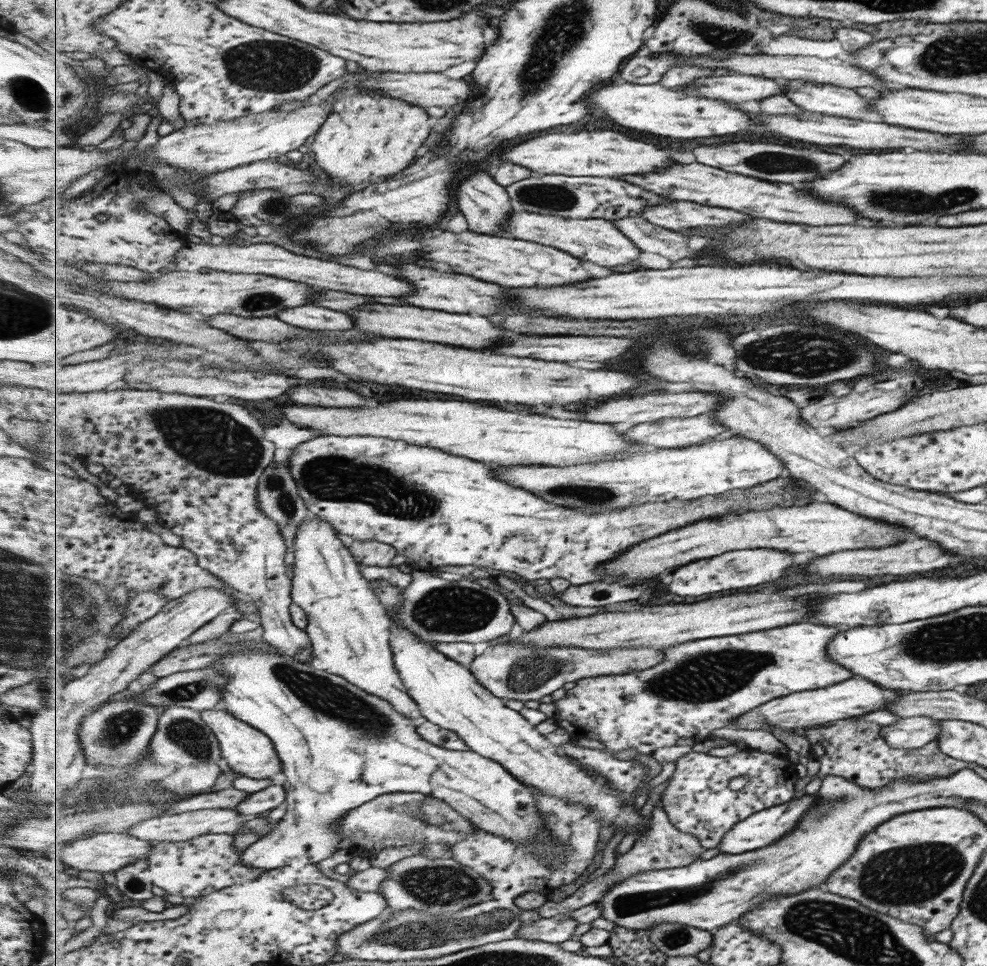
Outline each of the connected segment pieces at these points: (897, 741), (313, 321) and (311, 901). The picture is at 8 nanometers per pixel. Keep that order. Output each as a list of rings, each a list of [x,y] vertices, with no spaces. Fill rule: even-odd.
[[[913,716],[903,718],[881,726],[880,736],[890,748],[912,749],[920,748],[939,735],[939,720],[929,716]]]
[[[315,303],[283,310],[277,314],[279,319],[306,330],[337,332],[356,328],[356,320],[349,313],[319,306]]]
[[[318,883],[301,884],[283,889],[285,902],[291,902],[305,910],[317,910],[329,906],[334,899],[333,891]]]

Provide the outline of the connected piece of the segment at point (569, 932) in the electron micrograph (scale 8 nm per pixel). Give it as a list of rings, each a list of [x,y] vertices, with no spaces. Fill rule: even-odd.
[[[573,911],[568,914],[559,914],[553,918],[543,918],[539,922],[533,922],[531,926],[520,924],[517,933],[519,937],[529,940],[539,940],[558,944],[559,942],[567,942],[573,938],[573,934],[577,932],[579,921],[573,917]],[[568,914],[571,916],[568,916]]]

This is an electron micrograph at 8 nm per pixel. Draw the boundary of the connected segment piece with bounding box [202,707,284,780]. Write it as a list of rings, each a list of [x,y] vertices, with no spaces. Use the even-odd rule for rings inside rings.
[[[223,707],[205,710],[202,712],[202,716],[220,741],[222,756],[235,773],[256,779],[268,778],[271,780],[275,774],[284,772],[284,765],[276,746],[267,734],[261,732],[261,729],[237,719],[233,713],[228,712]]]

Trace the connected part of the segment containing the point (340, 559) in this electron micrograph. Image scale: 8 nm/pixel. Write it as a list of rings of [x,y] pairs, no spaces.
[[[319,515],[303,521],[295,537],[295,562],[292,576],[292,598],[295,604],[308,613],[307,632],[312,640],[314,668],[343,676],[358,688],[389,700],[403,715],[421,722],[424,717],[417,702],[408,694],[408,689],[396,670],[395,656],[391,645],[391,616],[386,606],[379,600],[371,581],[363,577],[360,564],[349,547],[337,535],[335,527]]]

